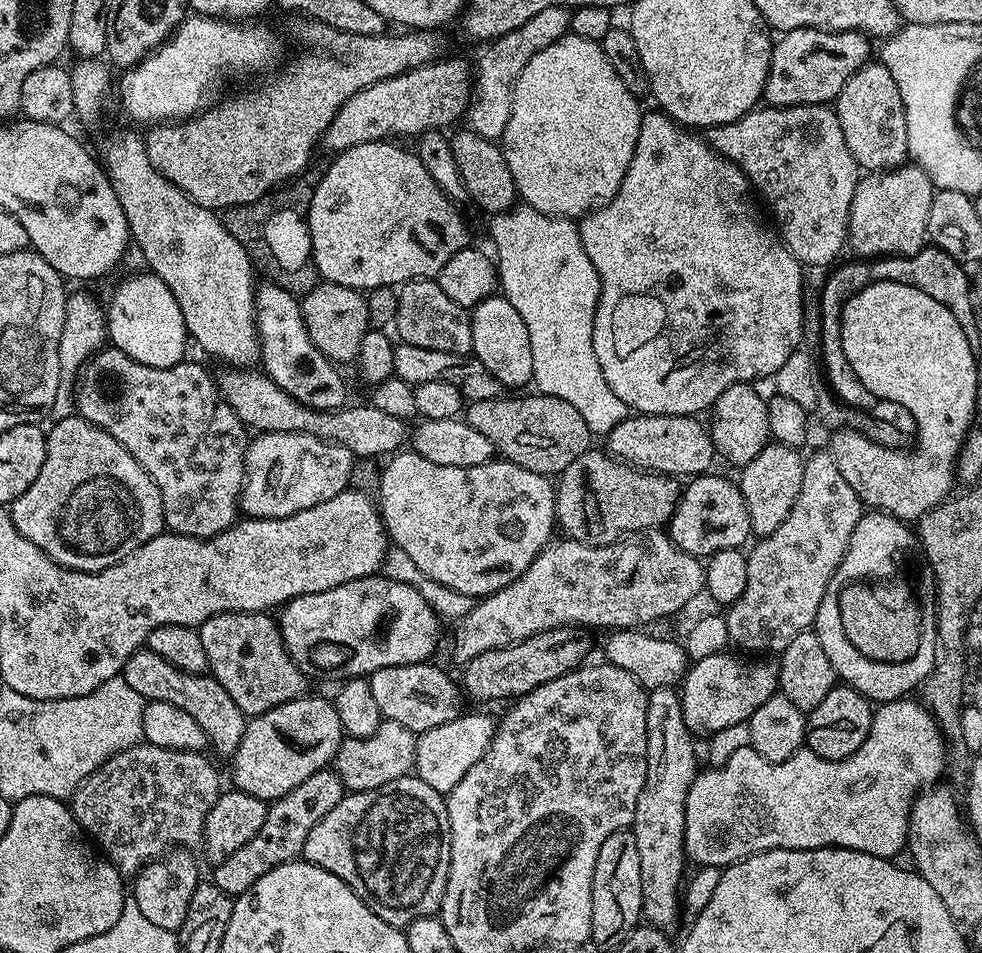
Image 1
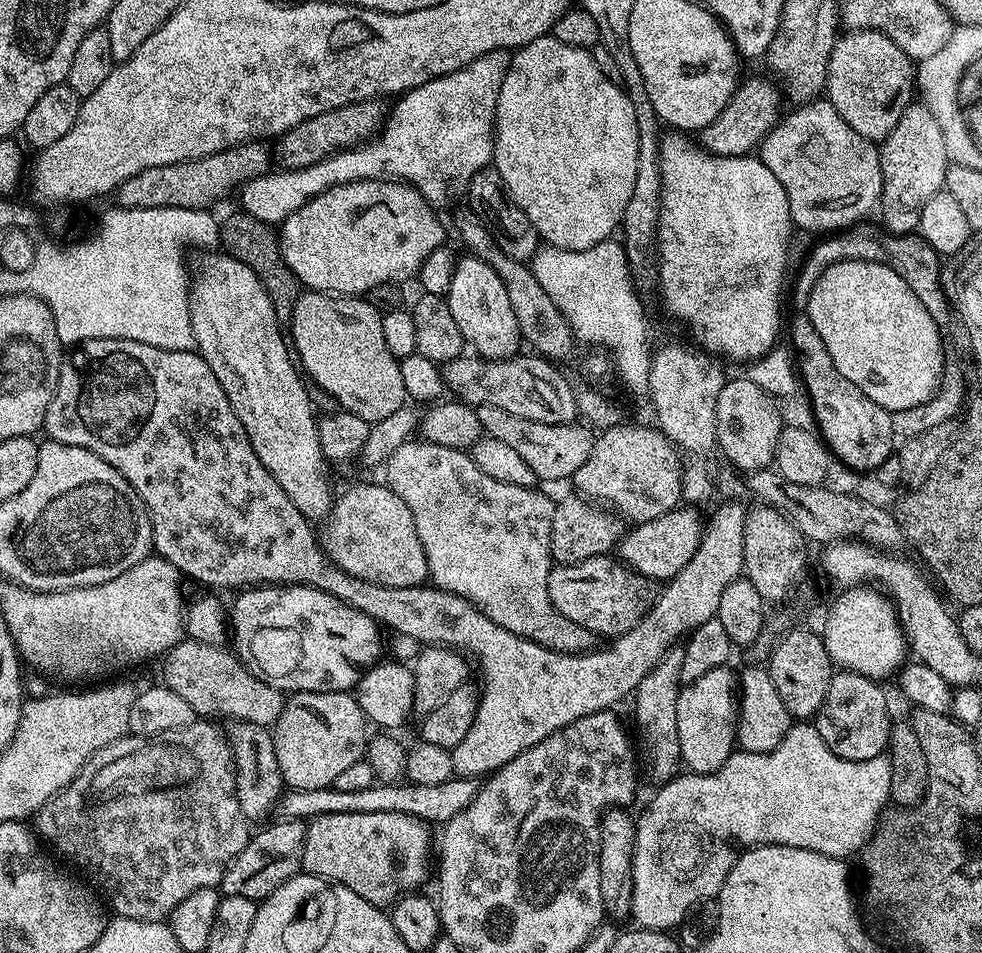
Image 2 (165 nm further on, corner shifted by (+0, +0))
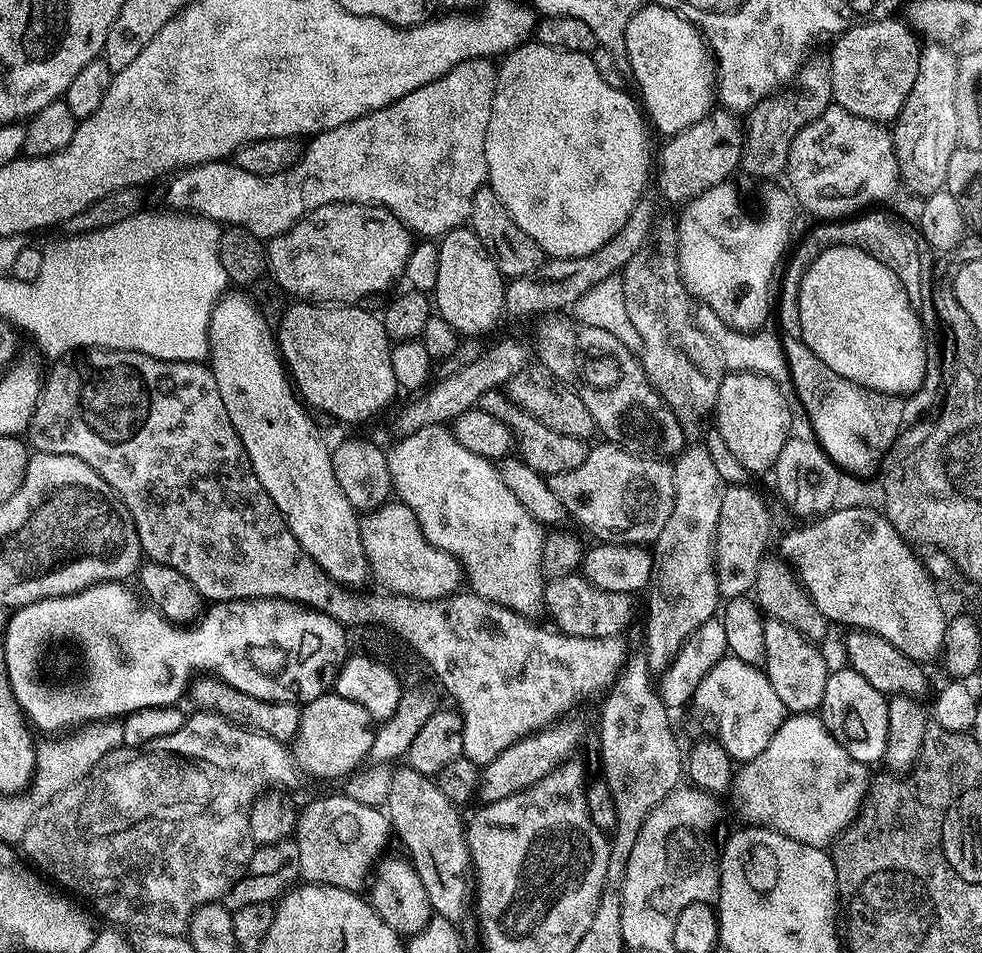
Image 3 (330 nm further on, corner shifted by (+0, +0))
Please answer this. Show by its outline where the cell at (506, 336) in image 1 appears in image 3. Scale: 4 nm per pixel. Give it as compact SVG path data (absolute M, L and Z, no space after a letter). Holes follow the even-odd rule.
M461 226L439 237L438 282L434 289L435 311L464 338L480 338L488 332L500 316L505 315L504 290L506 278L498 270L496 259L482 246L478 234L471 227Z

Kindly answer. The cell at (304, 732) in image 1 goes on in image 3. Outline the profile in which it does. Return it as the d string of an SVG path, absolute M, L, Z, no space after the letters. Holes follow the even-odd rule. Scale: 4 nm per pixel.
M335 694L314 698L314 702L302 708L300 730L294 741L297 765L307 775L309 772L312 776L326 780L347 778L368 760L375 733L372 716L365 708L358 706L358 702L350 702L350 698Z

